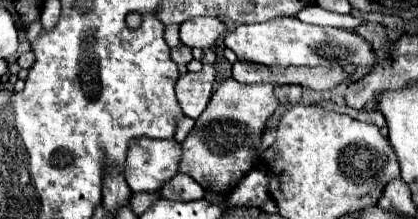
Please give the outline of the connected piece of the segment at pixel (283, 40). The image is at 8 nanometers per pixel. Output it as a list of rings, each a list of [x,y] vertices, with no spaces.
[[[277,17],[271,21],[263,21],[263,23],[253,23],[253,25],[239,25],[235,31],[225,35],[225,47],[229,47],[239,61],[251,61],[251,63],[259,63],[259,65],[269,65],[269,67],[289,67],[289,65],[307,65],[307,67],[317,67],[317,65],[325,65],[325,67],[333,67],[333,65],[349,65],[353,63],[355,67],[373,67],[377,61],[377,55],[373,51],[373,47],[359,37],[353,31],[345,31],[345,29],[335,29],[335,27],[321,27],[321,25],[309,25],[299,21],[297,17]]]

